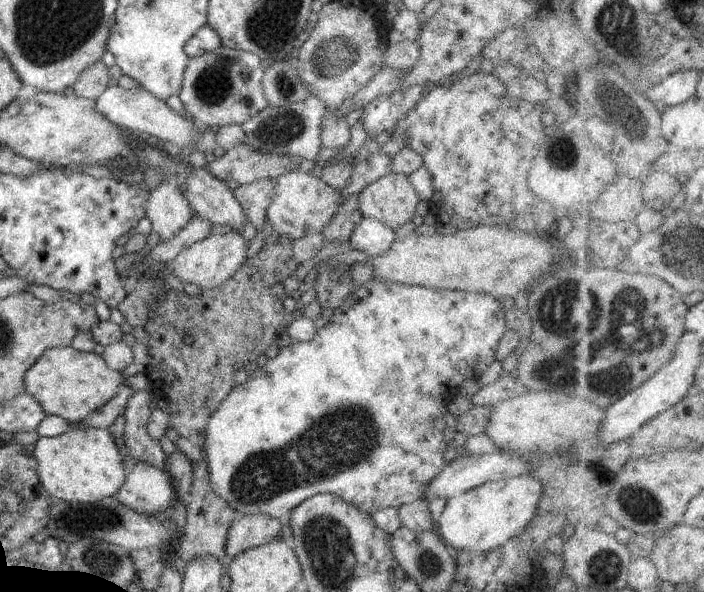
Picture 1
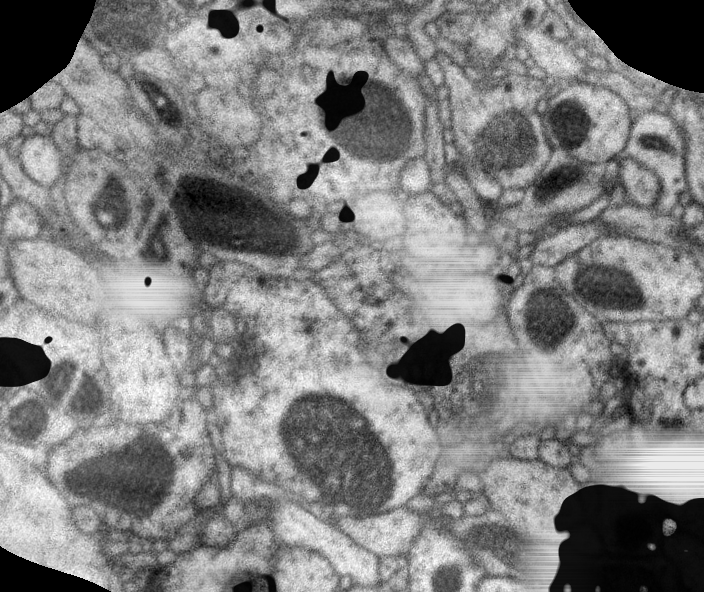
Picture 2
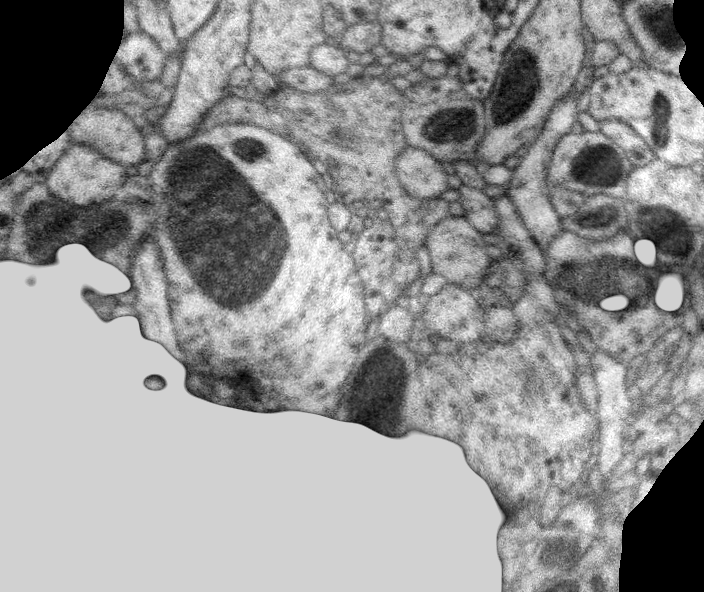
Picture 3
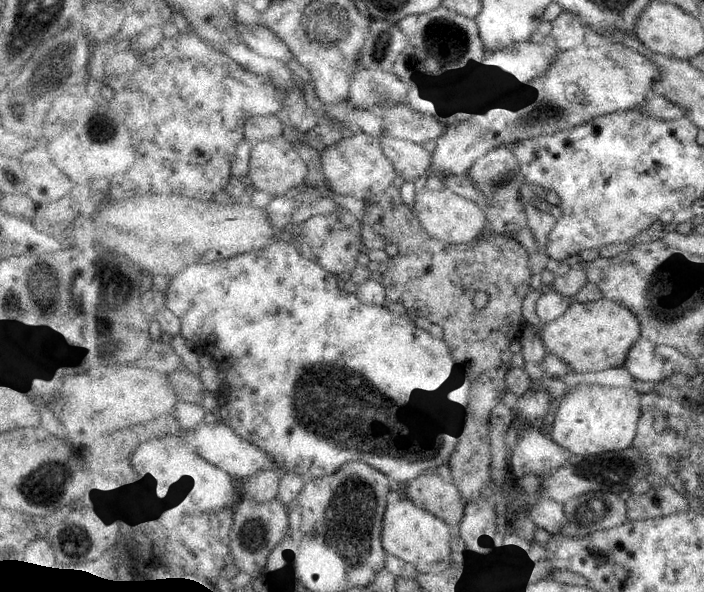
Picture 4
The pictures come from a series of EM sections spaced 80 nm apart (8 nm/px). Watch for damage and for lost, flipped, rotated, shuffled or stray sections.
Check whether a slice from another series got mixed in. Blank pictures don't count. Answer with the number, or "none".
none

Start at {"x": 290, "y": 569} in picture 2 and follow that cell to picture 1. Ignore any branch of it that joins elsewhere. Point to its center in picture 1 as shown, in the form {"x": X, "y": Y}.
{"x": 259, "y": 578}

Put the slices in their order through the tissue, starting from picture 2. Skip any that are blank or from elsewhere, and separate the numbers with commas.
2, 3, 4, 1

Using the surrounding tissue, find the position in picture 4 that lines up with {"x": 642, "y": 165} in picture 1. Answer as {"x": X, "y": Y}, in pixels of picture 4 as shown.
{"x": 22, "y": 142}

